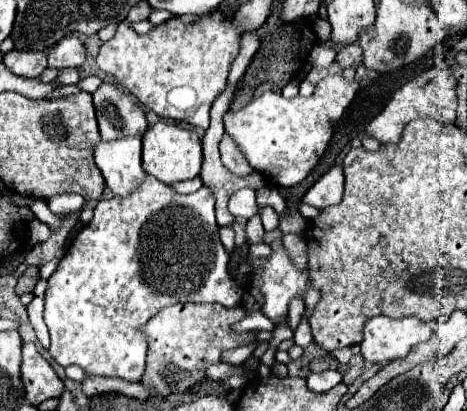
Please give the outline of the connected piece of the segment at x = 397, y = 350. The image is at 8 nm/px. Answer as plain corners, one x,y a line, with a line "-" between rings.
378,315
370,319
364,327
362,357
368,363
390,363
402,359
410,349
422,341
428,341
432,335
432,325
418,317
388,319

